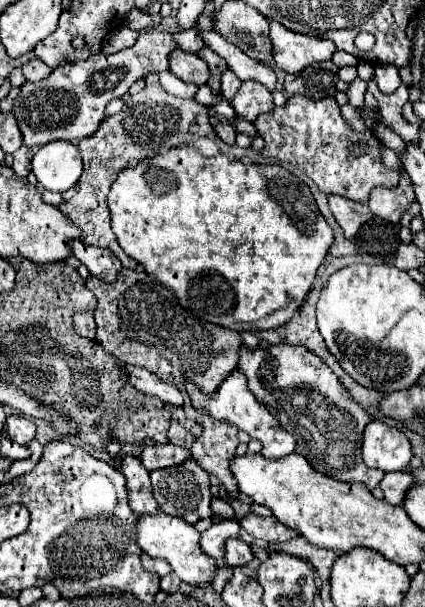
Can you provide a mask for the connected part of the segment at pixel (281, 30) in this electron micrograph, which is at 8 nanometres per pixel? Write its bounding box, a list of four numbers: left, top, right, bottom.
[267,16,335,74]

